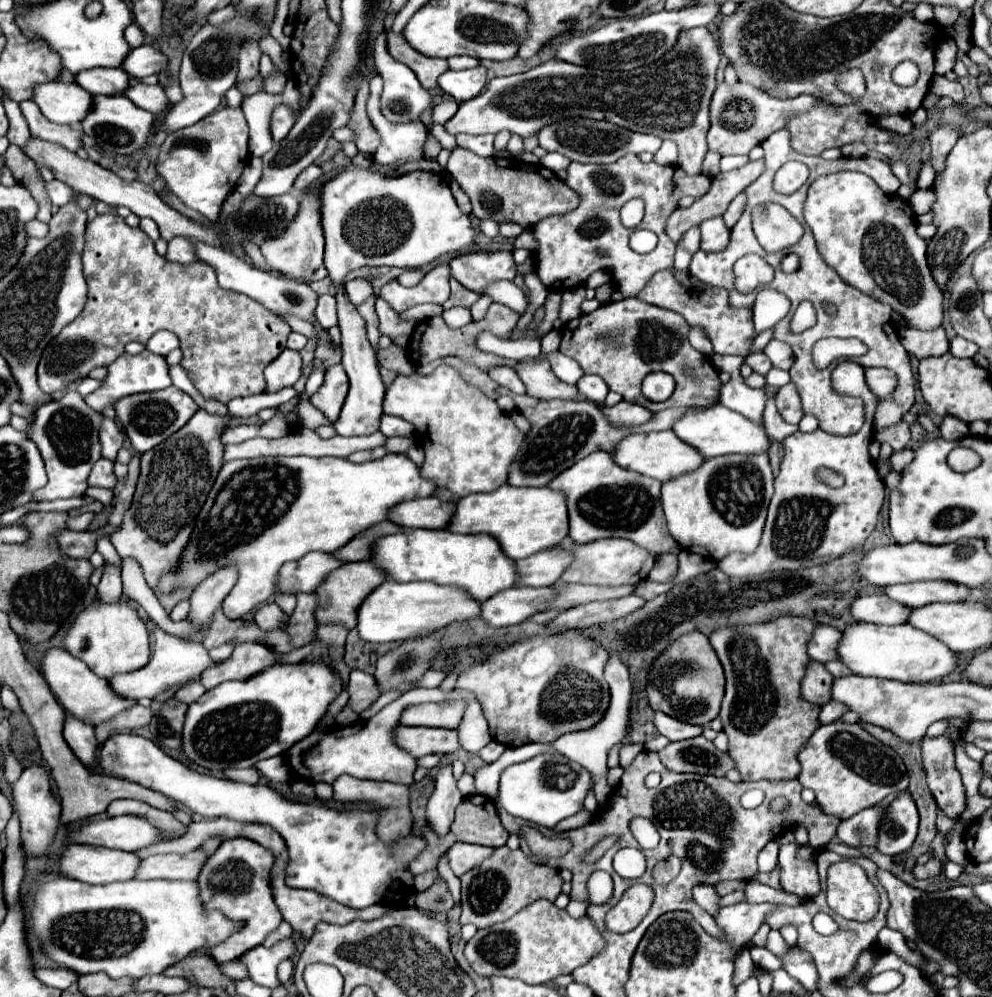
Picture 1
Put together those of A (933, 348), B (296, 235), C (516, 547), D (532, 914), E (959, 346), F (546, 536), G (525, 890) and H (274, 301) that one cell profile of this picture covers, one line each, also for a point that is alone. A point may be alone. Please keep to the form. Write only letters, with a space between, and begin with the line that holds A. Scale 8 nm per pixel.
A
B
C F
D
E
G
H

